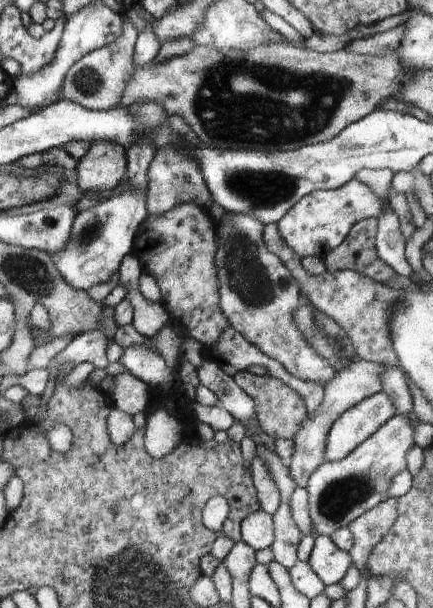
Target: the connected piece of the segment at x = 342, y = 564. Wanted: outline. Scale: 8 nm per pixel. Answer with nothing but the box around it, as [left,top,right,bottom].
[308,536,353,586]

